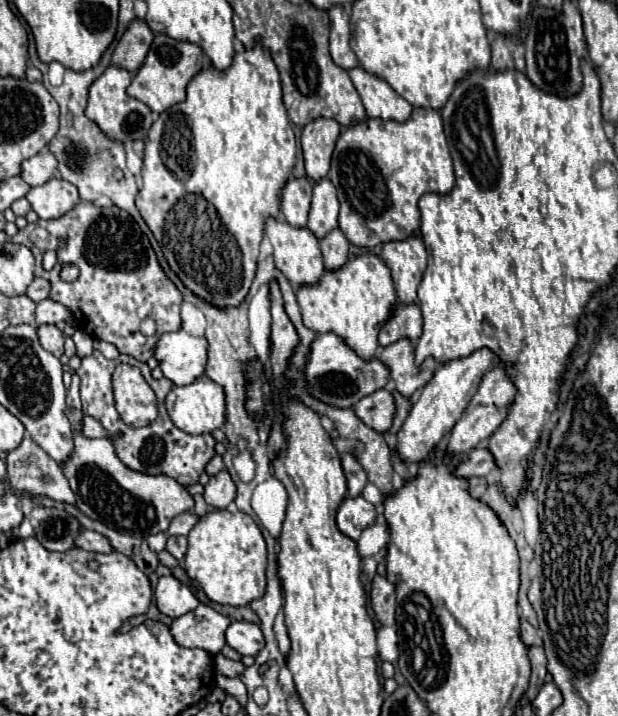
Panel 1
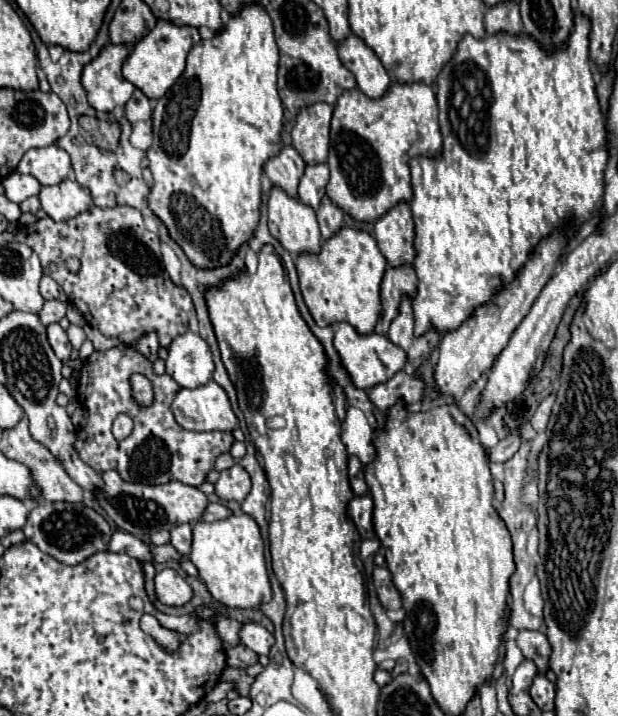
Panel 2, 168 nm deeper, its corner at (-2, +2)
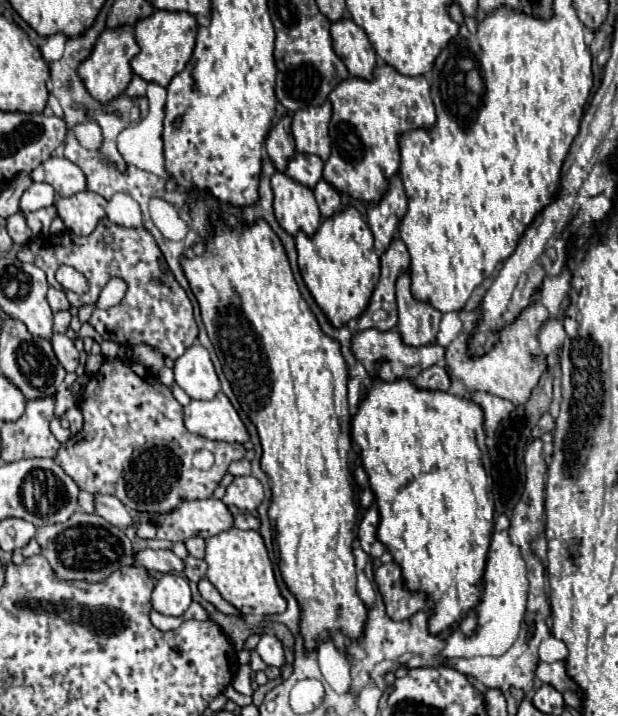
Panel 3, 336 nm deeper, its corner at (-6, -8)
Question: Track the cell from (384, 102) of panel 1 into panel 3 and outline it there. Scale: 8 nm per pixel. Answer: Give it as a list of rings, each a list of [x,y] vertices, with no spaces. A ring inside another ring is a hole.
[[[341,19],[339,23],[331,25],[333,49],[345,63],[351,77],[359,79],[373,79],[377,67],[377,55],[365,35],[351,19]]]

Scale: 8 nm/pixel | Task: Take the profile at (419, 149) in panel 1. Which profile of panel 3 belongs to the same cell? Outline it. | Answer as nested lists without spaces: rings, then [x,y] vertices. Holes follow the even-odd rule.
[[[381,65],[375,69],[373,81],[349,77],[339,83],[339,87],[331,91],[329,101],[333,105],[329,125],[331,157],[325,163],[323,177],[339,193],[367,205],[375,205],[387,193],[389,179],[399,173],[399,137],[403,133],[431,129],[435,125],[435,107],[429,95],[429,83],[425,77],[405,77],[389,65]]]

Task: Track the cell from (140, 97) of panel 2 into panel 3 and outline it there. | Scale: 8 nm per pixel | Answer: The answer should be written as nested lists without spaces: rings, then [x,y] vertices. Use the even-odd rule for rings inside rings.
[[[137,75],[131,79],[129,87],[127,87],[127,97],[131,99],[139,99],[139,97],[145,97],[147,95],[147,83],[143,83],[143,79],[139,79]]]

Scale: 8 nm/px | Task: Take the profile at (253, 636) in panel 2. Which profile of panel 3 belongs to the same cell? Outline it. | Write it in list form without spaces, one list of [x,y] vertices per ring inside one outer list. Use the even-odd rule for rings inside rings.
[[[263,635],[261,641],[257,643],[257,651],[259,651],[261,659],[263,659],[267,665],[281,667],[281,665],[285,663],[283,645],[281,645],[273,635]]]

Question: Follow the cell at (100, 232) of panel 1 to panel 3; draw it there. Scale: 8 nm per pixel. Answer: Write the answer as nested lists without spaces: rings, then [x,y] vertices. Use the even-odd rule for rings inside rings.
[[[103,219],[95,231],[87,237],[79,237],[71,231],[35,237],[27,243],[27,249],[33,255],[33,263],[47,273],[47,281],[51,287],[61,287],[55,281],[55,271],[61,265],[75,267],[81,275],[85,275],[89,289],[83,295],[73,291],[65,291],[69,303],[77,309],[83,305],[97,305],[101,289],[109,279],[119,277],[127,283],[127,293],[119,305],[111,309],[93,311],[89,325],[107,341],[115,341],[123,347],[149,343],[157,347],[165,357],[177,359],[183,351],[197,339],[197,323],[193,319],[193,305],[185,293],[185,289],[175,281],[171,269],[167,267],[161,249],[157,247],[153,235],[145,227],[119,227],[107,219]]]

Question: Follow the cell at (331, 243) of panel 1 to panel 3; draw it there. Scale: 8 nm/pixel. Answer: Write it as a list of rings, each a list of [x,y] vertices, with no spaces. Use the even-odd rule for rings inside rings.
[[[323,179],[317,183],[313,193],[315,193],[315,201],[319,205],[323,219],[331,219],[333,215],[337,215],[341,211],[341,195]]]

